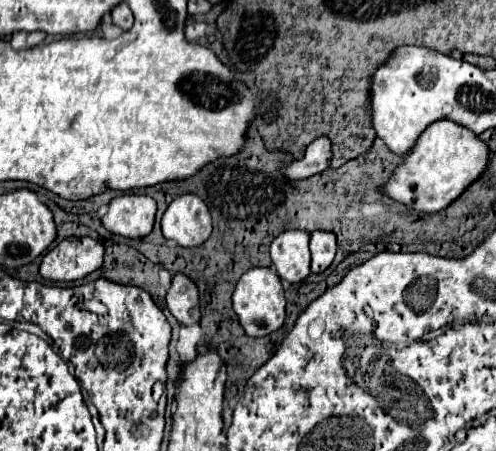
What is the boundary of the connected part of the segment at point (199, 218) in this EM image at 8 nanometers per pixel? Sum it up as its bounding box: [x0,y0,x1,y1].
[162,195,212,247]

